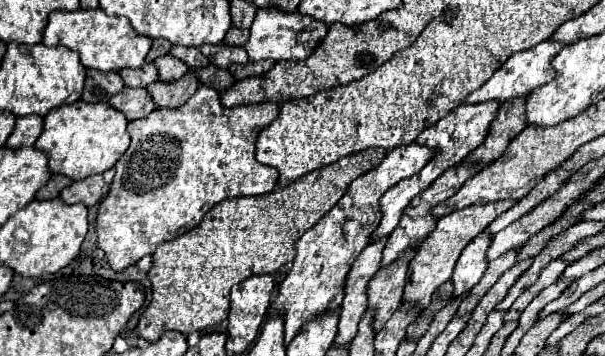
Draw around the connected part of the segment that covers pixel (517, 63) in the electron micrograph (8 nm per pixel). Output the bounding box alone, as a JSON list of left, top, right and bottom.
[465,40,565,102]

